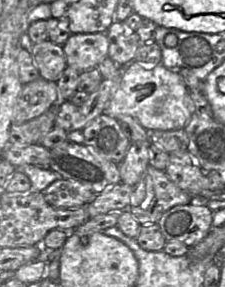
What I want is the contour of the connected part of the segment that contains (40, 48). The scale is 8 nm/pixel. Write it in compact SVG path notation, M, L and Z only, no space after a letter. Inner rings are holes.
M47 39L33 45L32 56L40 72L40 77L58 82L67 67L63 46Z

